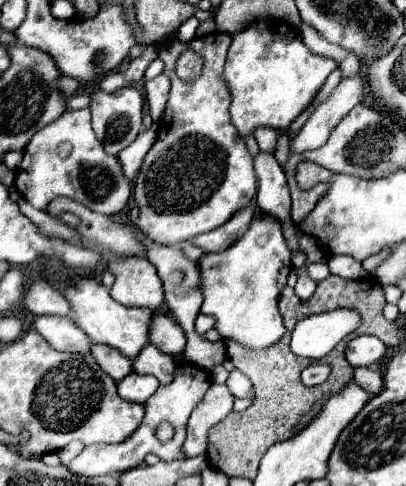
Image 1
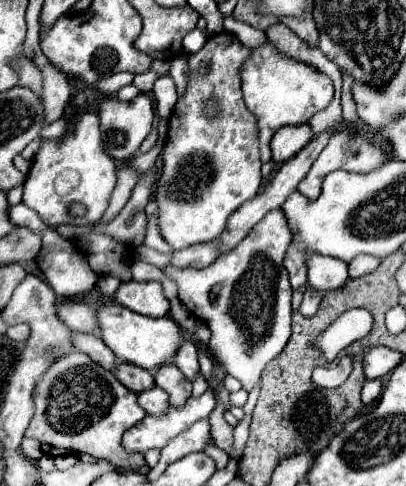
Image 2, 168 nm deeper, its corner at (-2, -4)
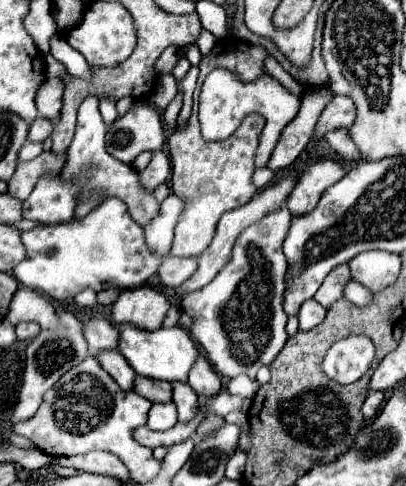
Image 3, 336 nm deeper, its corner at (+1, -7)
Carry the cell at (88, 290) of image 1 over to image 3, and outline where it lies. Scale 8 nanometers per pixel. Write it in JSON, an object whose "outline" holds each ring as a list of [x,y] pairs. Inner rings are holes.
{"outline":[[[131,324],[117,328],[121,332],[119,352],[125,356],[125,360],[139,376],[167,382],[187,382],[187,376],[199,356],[199,350],[195,348],[195,342],[187,334],[187,330],[183,330],[181,326],[173,326],[173,328],[159,328],[157,332],[141,332]]]}

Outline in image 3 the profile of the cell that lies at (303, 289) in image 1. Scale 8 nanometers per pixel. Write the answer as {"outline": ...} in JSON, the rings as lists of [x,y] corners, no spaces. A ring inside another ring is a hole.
{"outline":[[[307,300],[303,306],[301,306],[301,312],[299,312],[299,330],[309,330],[309,328],[315,328],[317,324],[323,322],[327,310],[321,308],[321,304],[317,304],[315,300]]]}

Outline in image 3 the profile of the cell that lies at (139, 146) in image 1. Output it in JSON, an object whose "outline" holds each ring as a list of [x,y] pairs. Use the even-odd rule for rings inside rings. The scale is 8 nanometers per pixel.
{"outline":[[[107,198],[101,206],[91,210],[83,220],[71,220],[55,226],[35,226],[33,230],[21,232],[21,242],[25,246],[25,260],[21,260],[13,274],[21,286],[33,288],[37,292],[45,292],[55,300],[67,300],[79,294],[85,288],[93,288],[95,292],[109,290],[107,286],[121,286],[117,290],[129,290],[145,284],[151,276],[157,274],[163,256],[155,254],[147,242],[143,228],[129,216],[125,202],[117,198]]]}

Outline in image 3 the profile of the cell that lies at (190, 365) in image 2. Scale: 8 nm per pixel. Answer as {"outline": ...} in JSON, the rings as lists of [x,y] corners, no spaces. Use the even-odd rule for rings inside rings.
{"outline":[[[199,358],[197,364],[193,366],[193,372],[189,374],[189,386],[197,394],[211,398],[221,390],[221,376],[213,370],[213,366],[205,358]]]}

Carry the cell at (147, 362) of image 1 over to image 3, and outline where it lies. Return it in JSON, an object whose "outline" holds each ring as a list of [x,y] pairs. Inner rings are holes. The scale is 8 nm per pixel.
{"outline":[[[173,384],[173,402],[179,412],[179,422],[189,422],[199,412],[197,394],[189,384]]]}

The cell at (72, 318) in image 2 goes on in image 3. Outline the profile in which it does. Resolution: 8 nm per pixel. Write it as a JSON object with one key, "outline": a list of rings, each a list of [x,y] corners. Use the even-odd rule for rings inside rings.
{"outline":[[[83,320],[85,324],[85,340],[89,344],[89,354],[97,356],[105,350],[117,350],[117,342],[119,342],[119,330],[109,324],[107,320]]]}

